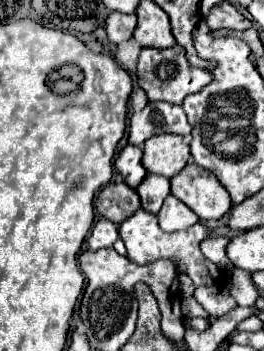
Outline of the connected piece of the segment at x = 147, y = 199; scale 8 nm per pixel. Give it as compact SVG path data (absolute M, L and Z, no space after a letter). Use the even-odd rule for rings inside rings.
M147 174L137 188L137 194L141 196L141 208L151 214L157 214L169 194L169 180L165 176Z

